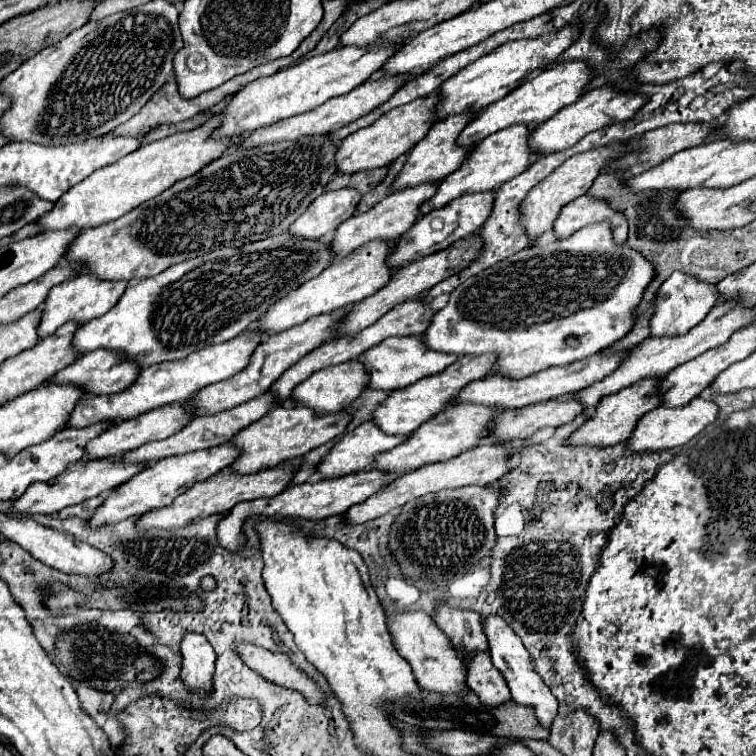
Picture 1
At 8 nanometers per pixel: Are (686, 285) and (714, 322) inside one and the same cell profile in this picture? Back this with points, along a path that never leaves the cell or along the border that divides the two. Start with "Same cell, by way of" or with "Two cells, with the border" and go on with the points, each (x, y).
Two cells, with the border (650, 334), (653, 337), (687, 334), (694, 326), (700, 324), (708, 316), (709, 311), (716, 306), (719, 299)

